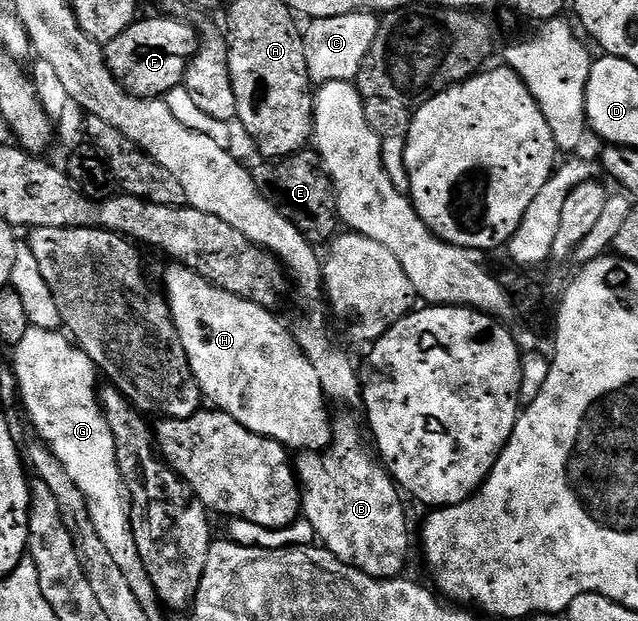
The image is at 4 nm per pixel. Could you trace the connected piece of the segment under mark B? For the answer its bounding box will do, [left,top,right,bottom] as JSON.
[294,418,408,578]

